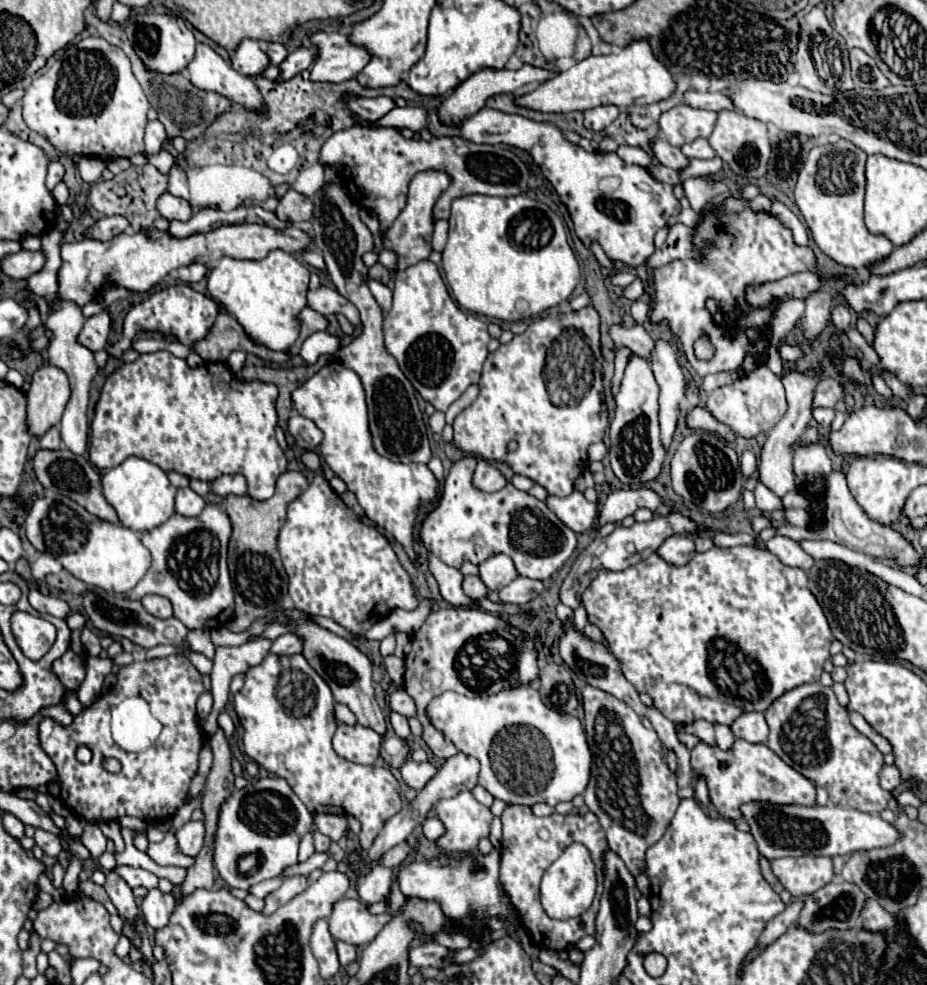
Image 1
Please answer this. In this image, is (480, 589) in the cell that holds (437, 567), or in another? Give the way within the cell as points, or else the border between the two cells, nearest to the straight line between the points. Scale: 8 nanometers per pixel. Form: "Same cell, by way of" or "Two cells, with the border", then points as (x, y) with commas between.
Two cells, with the border (463, 576), (463, 582), (461, 585), (462, 590), (464, 591), (464, 594), (466, 596), (469, 596), (471, 599), (475, 601)

